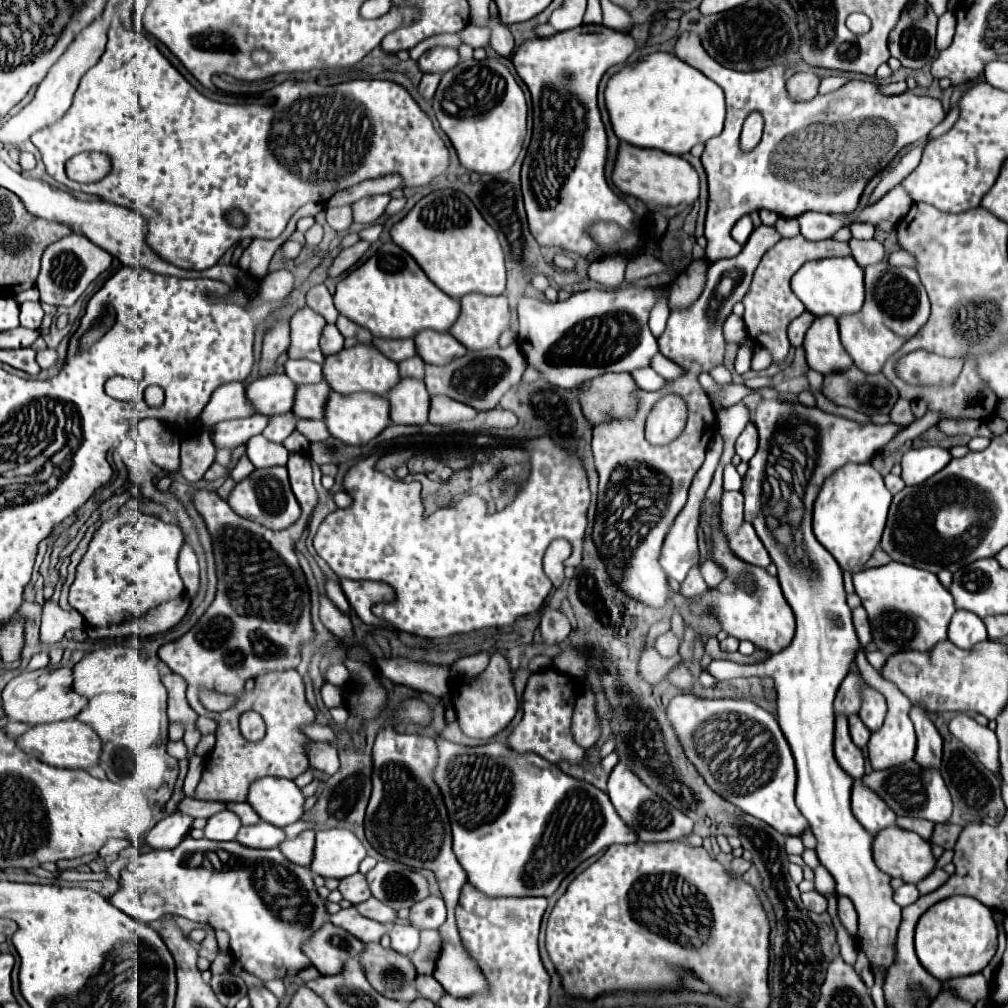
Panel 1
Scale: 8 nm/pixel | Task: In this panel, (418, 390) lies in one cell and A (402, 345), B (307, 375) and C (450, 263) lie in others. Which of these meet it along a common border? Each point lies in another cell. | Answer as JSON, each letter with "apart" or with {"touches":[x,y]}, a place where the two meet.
{"A":"apart","B":"apart","C":"apart"}

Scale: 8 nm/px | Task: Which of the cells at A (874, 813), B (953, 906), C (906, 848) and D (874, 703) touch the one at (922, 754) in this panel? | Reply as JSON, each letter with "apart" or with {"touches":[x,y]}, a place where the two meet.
{"A":"apart","B":"apart","C":"apart","D":"apart"}

